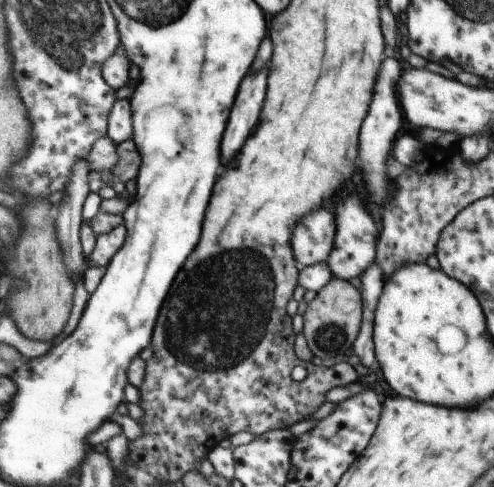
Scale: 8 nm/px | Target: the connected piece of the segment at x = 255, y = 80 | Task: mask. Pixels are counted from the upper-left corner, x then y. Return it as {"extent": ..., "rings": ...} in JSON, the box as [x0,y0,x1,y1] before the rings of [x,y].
{"extent":[222,67,268,159],"rings":[[[266,67],[248,73],[244,77],[222,139],[222,159],[230,159],[234,153],[238,153],[238,149],[244,145],[246,137],[250,135],[252,127],[258,125],[266,97],[266,79],[268,79]]]}

